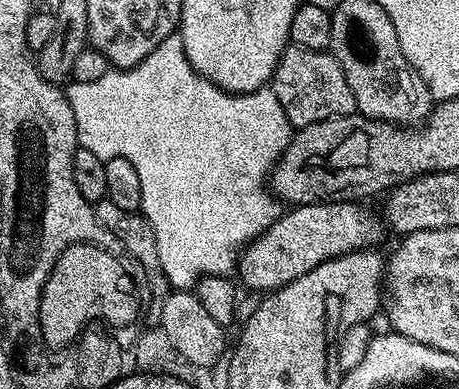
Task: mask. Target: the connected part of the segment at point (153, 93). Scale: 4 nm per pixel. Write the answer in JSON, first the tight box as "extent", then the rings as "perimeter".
{"extent":[66,35,294,291],"perimeter":[[[178,35],[167,37],[142,63],[138,63],[129,69],[113,68],[102,79],[94,79],[94,83],[78,83],[72,81],[66,89],[70,111],[74,111],[74,123],[76,124],[76,140],[79,148],[86,151],[94,151],[101,159],[109,161],[115,157],[125,157],[134,163],[138,170],[138,179],[142,179],[142,203],[140,211],[151,225],[154,231],[155,243],[158,245],[159,262],[162,271],[168,279],[169,286],[178,291],[190,291],[204,276],[227,276],[238,265],[239,256],[243,249],[254,238],[259,237],[280,217],[282,212],[281,202],[273,197],[266,182],[270,177],[270,170],[279,161],[280,156],[286,151],[286,147],[292,141],[294,126],[286,119],[286,111],[282,111],[282,103],[272,94],[271,88],[255,89],[253,93],[228,93],[220,89],[214,83],[210,83],[190,63],[186,57],[186,51],[182,45],[182,39]]]}

